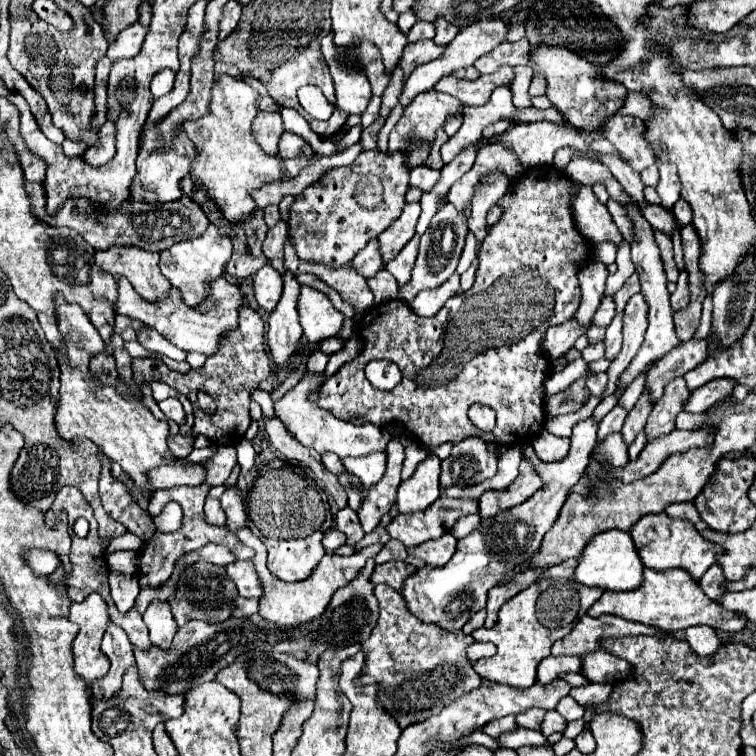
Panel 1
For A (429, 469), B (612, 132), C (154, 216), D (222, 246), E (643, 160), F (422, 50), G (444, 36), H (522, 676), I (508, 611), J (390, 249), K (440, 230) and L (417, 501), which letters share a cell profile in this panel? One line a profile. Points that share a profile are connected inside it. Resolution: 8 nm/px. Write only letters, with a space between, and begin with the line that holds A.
A L
B E
C
D
F
G
H I
J
K

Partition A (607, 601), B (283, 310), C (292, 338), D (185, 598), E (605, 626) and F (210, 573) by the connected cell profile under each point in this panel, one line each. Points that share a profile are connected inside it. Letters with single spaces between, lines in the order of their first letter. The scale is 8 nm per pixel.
A
B C
D F
E

